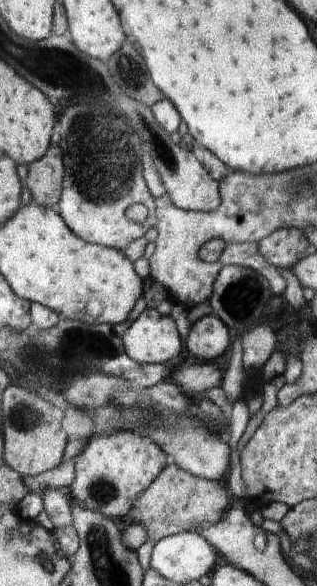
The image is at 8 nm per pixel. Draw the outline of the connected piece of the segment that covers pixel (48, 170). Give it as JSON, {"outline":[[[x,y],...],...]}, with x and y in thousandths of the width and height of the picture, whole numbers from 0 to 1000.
{"outline":[[[158,247],[145,265],[126,275],[95,278],[88,323],[110,346],[126,353],[170,353],[192,338],[199,317],[202,278],[196,258],[177,247]]]}

